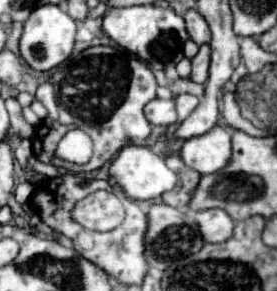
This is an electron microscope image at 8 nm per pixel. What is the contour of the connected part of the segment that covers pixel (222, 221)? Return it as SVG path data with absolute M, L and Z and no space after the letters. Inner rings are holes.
M217 208L197 212L195 222L199 226L203 242L209 242L209 244L229 240L229 236L233 234L233 226L235 226L233 218L229 218L225 210L217 210Z

